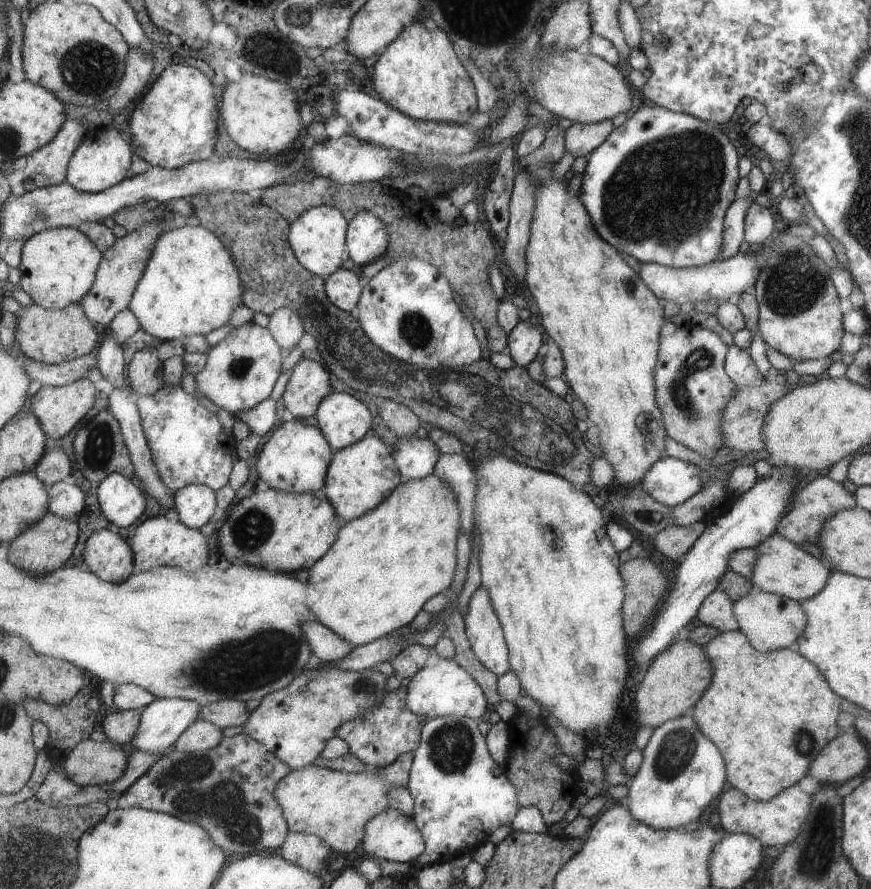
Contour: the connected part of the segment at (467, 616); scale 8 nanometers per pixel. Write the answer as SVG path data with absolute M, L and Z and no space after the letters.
M477 587L464 614L464 631L476 659L496 677L509 670L508 645L486 588Z

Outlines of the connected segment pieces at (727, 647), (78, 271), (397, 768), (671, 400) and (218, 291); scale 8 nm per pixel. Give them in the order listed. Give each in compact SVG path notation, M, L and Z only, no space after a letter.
M738 629L734 631L721 631L716 637L713 637L702 645L702 647L704 648L704 653L712 662L713 678L707 690L700 696L695 706L691 708L690 713L693 720L699 725L700 731L720 749L725 768L727 769L726 786L739 789L742 793L745 793L745 796L748 796L754 801L767 802L775 795L779 795L780 792L787 787L793 786L801 777L808 774L812 760L820 754L821 750L823 750L831 740L836 738L838 732L837 728L835 728L835 718L837 718L839 712L841 698L836 692L833 692L831 685L825 680L820 669L818 669L812 661L808 661L804 656L801 656L800 653L797 653L793 647L759 652L752 647L748 637L746 637L744 633L739 632Z
M53 227L33 235L25 243L20 284L34 303L49 310L63 310L81 301L96 283L104 252L79 227Z
M409 751L389 766L380 769L369 766L358 773L309 765L292 770L277 785L274 796L283 807L291 831L322 838L334 852L353 852L364 841L367 823L389 808L390 789L408 783L412 760L413 751Z
M665 320L659 332L657 364L654 366L653 373L654 399L657 408L660 409L667 436L707 459L713 458L717 452L722 451L724 433L720 429L720 420L725 405L737 388L724 369L727 352L728 347L719 339L719 336L705 327L691 326L689 330L683 326L674 326L669 320Z
M179 224L166 232L158 241L145 274L140 280L136 294L133 295L130 309L139 318L145 332L161 341L182 339L189 335L207 336L215 328L225 326L237 306L244 304L244 284L233 254L219 236L213 231L199 226Z

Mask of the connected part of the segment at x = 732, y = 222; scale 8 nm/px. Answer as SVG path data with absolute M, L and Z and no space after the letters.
M748 197L734 200L728 206L724 214L724 232L723 232L723 251L720 252L719 258L713 261L725 260L731 258L735 253L739 243L744 235L744 216L747 208L750 207Z

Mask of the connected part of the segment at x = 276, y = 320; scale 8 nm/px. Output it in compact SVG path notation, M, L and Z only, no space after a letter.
M289 307L278 308L270 316L269 328L285 353L301 342L306 331L301 315Z

